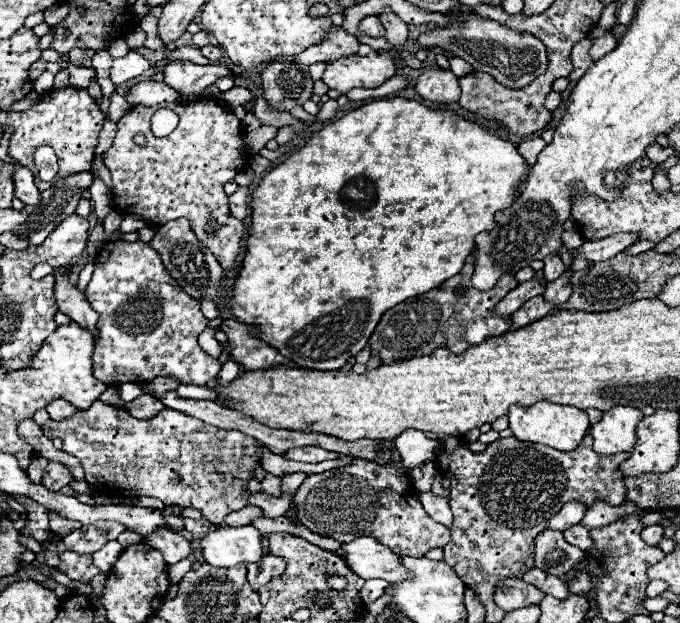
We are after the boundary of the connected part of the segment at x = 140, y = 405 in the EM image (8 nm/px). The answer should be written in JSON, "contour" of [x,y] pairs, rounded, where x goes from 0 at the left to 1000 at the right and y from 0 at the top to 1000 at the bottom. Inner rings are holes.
{"contour":[[[209,631],[194,647],[185,647],[185,657],[200,673],[224,673],[224,669],[229,669],[241,657],[241,650],[226,634]]]}

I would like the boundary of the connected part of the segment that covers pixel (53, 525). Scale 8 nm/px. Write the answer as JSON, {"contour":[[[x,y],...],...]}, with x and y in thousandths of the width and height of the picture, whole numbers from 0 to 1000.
{"contour":[[[79,820],[74,823],[74,849],[76,849],[82,859],[97,862],[103,852],[109,852],[109,849],[115,849],[115,846],[118,846],[115,836],[103,836],[103,833],[79,823]]]}

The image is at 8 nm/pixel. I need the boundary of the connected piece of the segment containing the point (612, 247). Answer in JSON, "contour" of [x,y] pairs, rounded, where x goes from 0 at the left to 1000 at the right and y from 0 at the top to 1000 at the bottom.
{"contour":[[[909,374],[900,380],[888,380],[879,387],[862,387],[850,403],[844,403],[844,409],[856,406],[862,413],[862,419],[894,419],[903,409],[921,403],[926,393],[932,393],[938,387],[938,374]]]}

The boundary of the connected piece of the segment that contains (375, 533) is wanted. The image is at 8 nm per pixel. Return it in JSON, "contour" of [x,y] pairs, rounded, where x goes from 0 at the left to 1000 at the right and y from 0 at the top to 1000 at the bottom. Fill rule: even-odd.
{"contour":[[[571,708],[565,714],[576,714],[576,724],[582,727],[582,746],[547,746],[544,740],[521,737],[518,746],[512,746],[512,750],[476,756],[468,762],[453,762],[447,769],[447,775],[438,782],[438,788],[432,791],[438,836],[444,843],[450,843],[456,852],[488,862],[500,872],[515,872],[524,862],[541,859],[541,862],[550,862],[559,872],[571,875],[585,891],[624,894],[632,881],[653,878],[662,868],[662,849],[635,836],[635,830],[629,830],[629,823],[624,820],[624,814],[615,804],[615,788],[606,782],[606,775],[597,762],[588,762],[591,737],[588,737],[585,724],[579,721],[579,711]]]}

